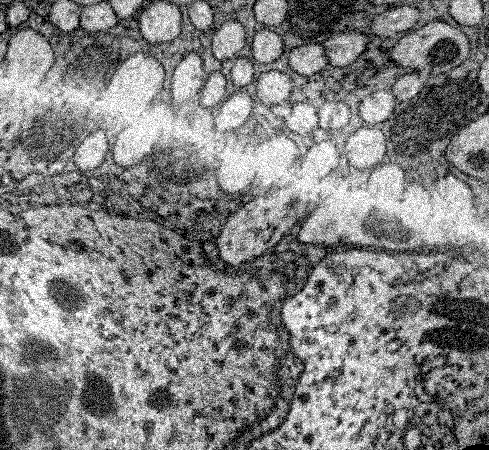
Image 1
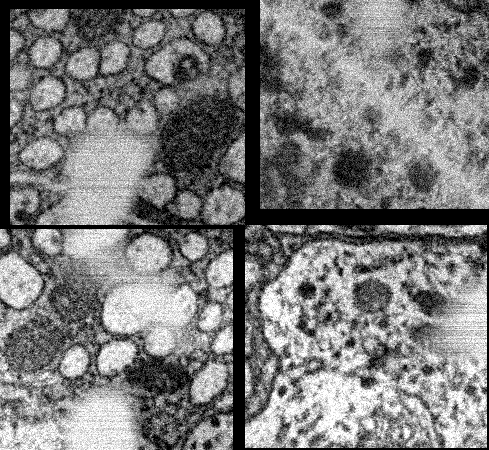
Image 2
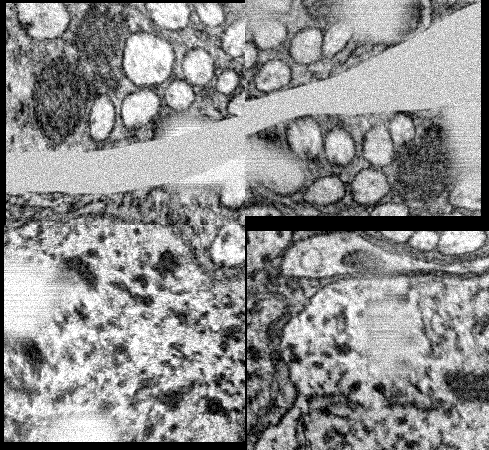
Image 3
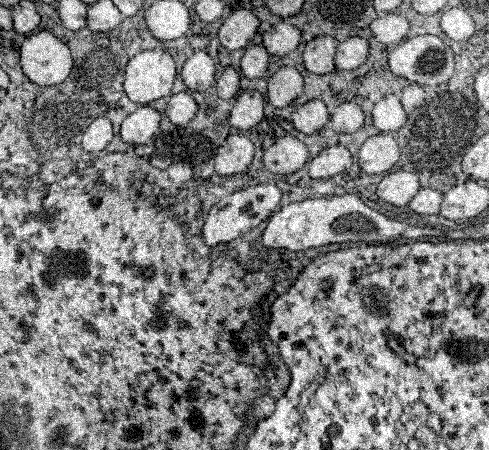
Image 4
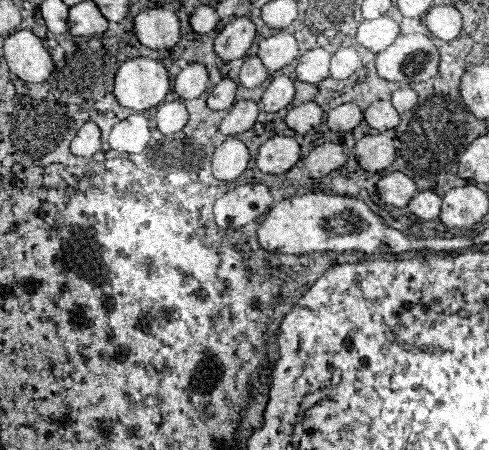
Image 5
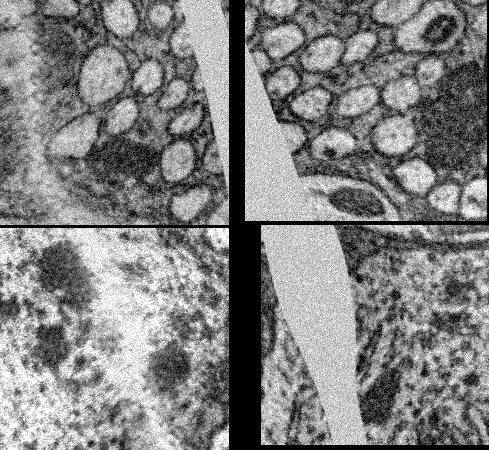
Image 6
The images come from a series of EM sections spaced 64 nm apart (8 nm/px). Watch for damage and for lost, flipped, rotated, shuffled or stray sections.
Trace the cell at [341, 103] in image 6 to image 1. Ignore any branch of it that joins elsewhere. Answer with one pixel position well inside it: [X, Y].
[334, 116]

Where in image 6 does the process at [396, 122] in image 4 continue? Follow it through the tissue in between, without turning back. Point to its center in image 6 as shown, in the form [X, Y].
[403, 94]

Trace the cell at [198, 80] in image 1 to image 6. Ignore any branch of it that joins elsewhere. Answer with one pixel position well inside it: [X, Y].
[150, 76]

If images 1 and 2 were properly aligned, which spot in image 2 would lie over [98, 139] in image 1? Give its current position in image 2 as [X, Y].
[81, 352]

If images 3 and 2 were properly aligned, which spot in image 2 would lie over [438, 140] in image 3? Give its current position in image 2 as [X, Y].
[201, 106]

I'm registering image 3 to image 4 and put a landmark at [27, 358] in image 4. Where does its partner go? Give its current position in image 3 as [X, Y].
[34, 396]

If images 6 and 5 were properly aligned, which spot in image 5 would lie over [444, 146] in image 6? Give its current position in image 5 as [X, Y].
[420, 161]

